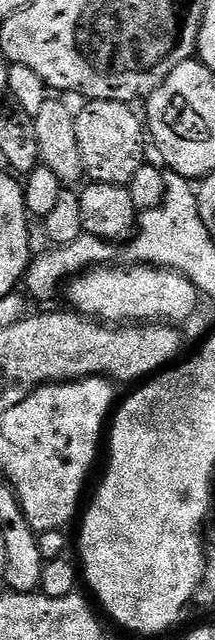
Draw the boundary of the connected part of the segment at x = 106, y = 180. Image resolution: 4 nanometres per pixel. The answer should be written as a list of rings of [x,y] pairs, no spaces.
[[[99,98],[87,101],[86,107],[75,113],[76,140],[80,143],[80,160],[84,160],[86,169],[85,177],[90,182],[103,182],[104,184],[116,184],[117,186],[129,187],[132,176],[147,161],[146,146],[148,150],[148,134],[144,129],[143,119],[134,111],[133,105],[112,100],[100,100]]]

